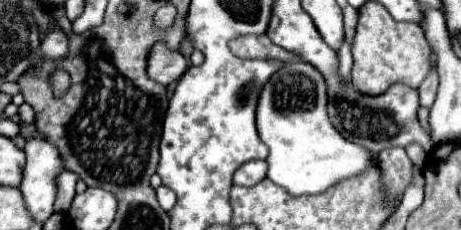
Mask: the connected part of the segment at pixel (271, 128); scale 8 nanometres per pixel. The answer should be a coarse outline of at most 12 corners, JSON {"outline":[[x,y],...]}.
{"outline":[[284,64],[260,90],[268,178],[320,194],[378,160],[326,116],[318,68]]}

